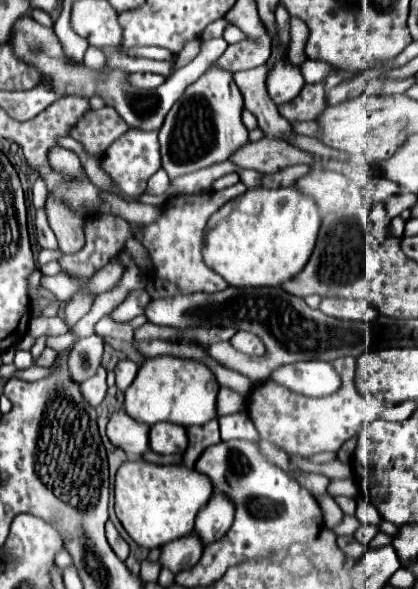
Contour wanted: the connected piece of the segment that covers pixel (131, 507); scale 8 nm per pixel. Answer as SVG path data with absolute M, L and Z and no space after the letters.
M126 461L116 473L114 509L126 533L146 549L158 549L194 531L194 519L212 499L214 489L208 477L182 465L154 465L146 461Z

